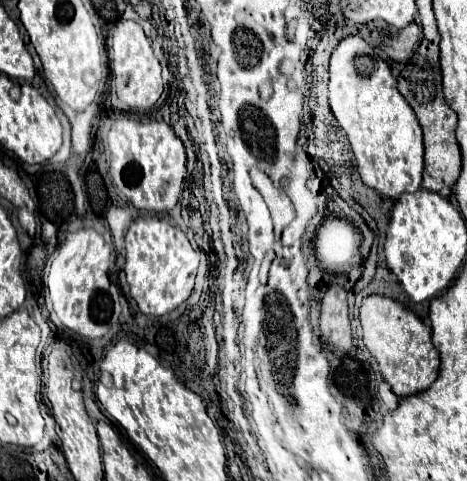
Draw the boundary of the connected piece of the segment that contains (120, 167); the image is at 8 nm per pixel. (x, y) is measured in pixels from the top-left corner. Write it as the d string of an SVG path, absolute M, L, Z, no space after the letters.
M133 118L117 120L107 136L109 142L109 174L115 188L139 210L167 212L171 210L187 178L185 148L165 122L141 122Z

